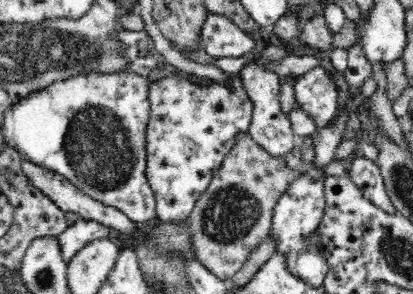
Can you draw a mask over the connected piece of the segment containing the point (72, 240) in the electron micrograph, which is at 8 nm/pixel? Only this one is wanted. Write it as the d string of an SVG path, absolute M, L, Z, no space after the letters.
M79 217L79 220L67 226L60 235L64 258L69 262L69 258L87 242L90 242L89 240L103 238L113 230L115 229L111 225L105 225L95 219Z

